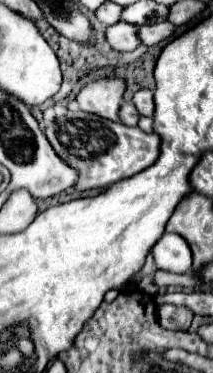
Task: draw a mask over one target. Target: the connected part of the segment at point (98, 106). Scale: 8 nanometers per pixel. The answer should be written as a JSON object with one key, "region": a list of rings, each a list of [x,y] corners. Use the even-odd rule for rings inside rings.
{"region":[[[103,78],[83,86],[83,90],[77,94],[77,104],[85,112],[97,114],[107,120],[117,120],[123,92],[125,82],[121,78]]]}

